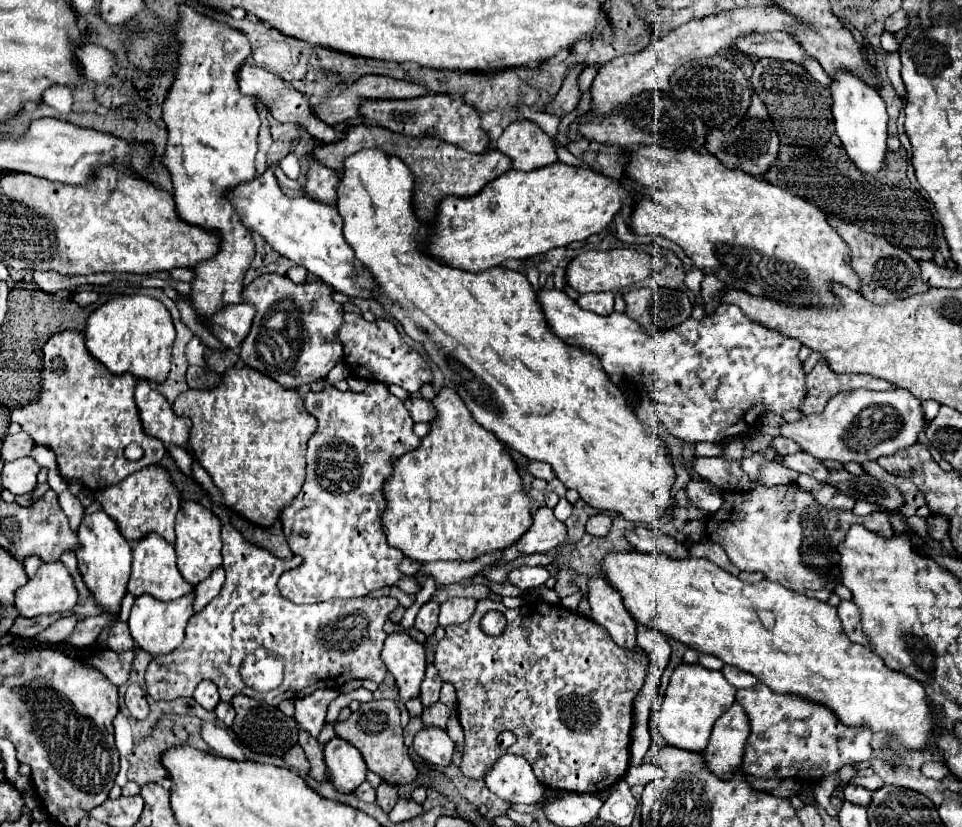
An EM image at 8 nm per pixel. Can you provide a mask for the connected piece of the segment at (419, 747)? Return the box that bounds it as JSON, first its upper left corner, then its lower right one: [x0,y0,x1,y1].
[414,726,454,766]

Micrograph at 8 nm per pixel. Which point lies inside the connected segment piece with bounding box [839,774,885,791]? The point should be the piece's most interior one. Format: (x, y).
(873, 782)

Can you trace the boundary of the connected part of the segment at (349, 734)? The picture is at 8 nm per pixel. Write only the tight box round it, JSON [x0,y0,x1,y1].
[336,700,418,786]

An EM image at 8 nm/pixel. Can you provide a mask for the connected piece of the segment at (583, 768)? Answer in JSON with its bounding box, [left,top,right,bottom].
[434,600,650,794]

